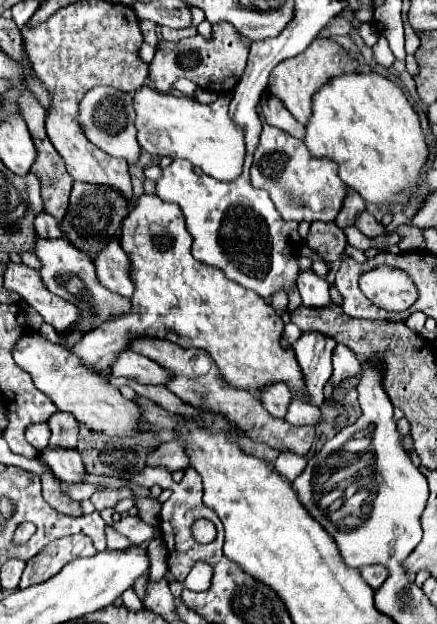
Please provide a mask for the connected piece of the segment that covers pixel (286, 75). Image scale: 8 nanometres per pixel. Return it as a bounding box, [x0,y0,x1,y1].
[268,38,358,124]

